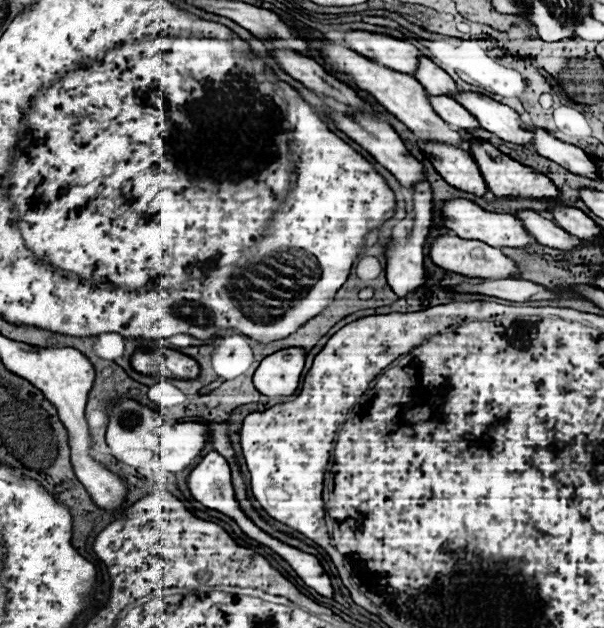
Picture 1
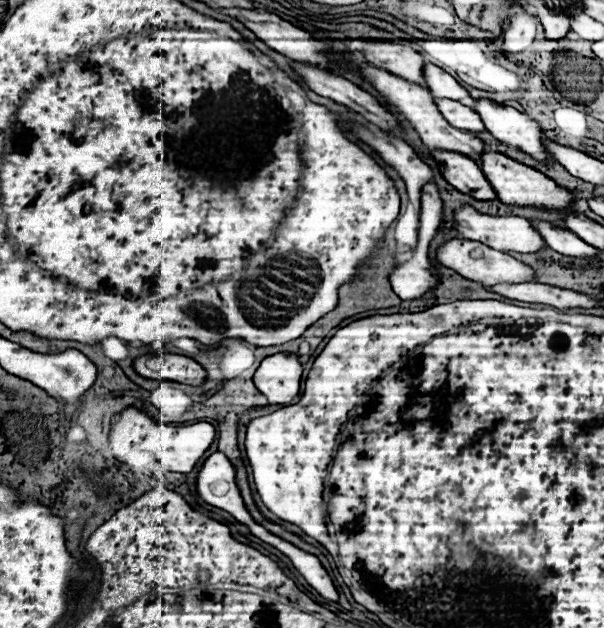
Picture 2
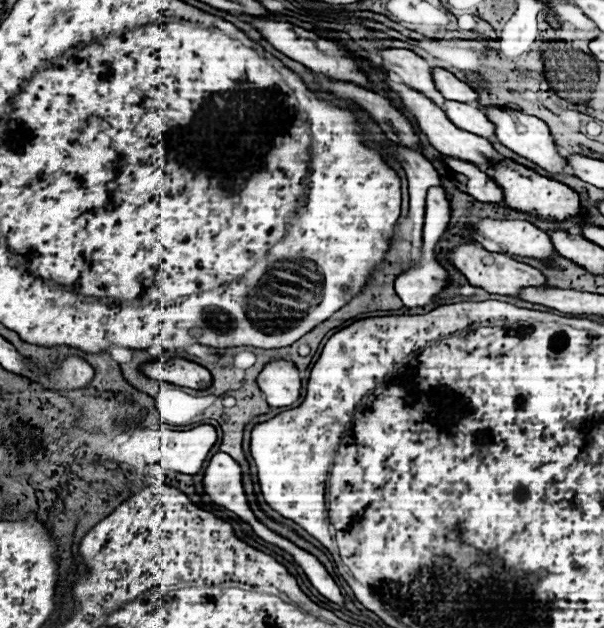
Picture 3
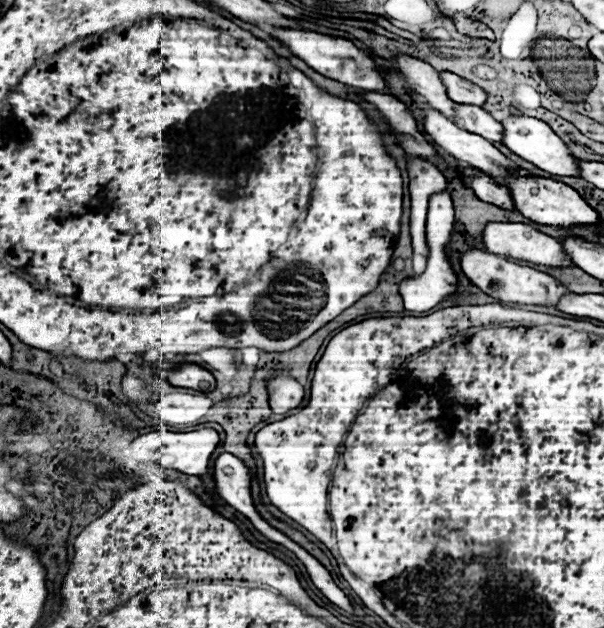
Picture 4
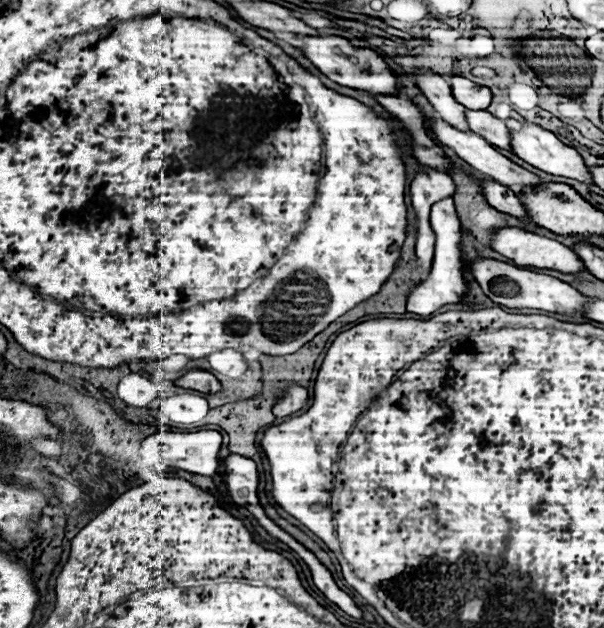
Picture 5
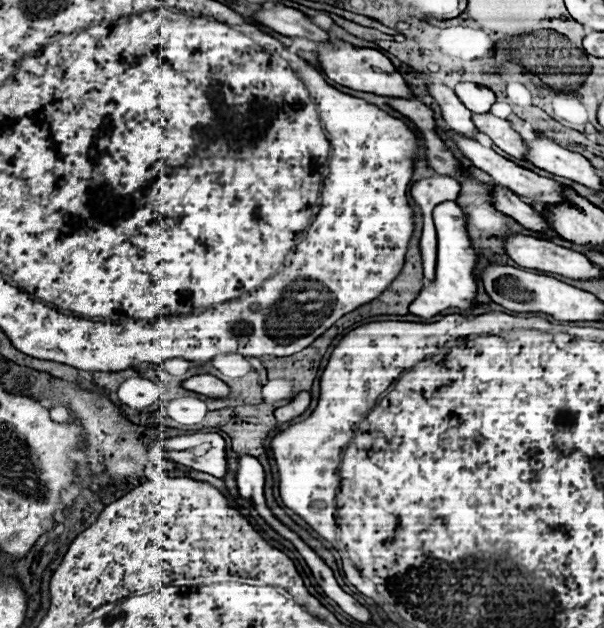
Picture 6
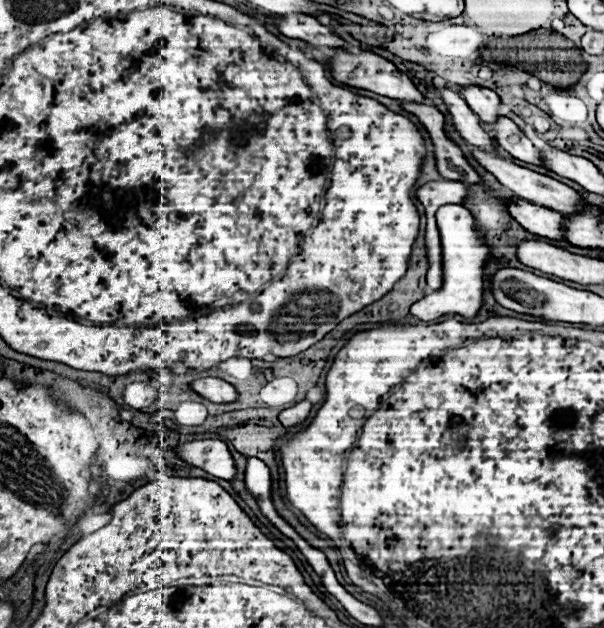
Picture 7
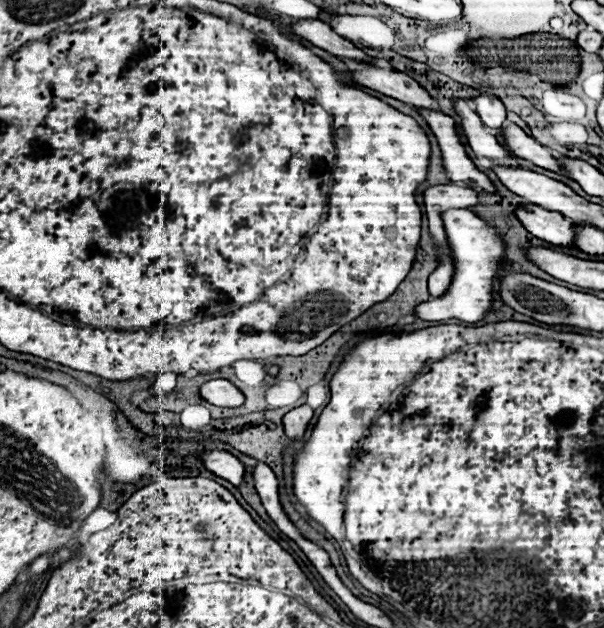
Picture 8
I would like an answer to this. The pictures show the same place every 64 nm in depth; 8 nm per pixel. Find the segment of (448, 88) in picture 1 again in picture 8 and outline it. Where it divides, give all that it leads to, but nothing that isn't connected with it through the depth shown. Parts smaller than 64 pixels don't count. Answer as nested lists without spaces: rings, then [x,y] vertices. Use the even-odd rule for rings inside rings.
[[[484,92],[484,94],[476,96],[472,102],[476,104],[476,112],[488,128],[494,128],[494,130],[502,128],[502,124],[506,120],[506,110],[504,110],[504,104],[496,96]]]

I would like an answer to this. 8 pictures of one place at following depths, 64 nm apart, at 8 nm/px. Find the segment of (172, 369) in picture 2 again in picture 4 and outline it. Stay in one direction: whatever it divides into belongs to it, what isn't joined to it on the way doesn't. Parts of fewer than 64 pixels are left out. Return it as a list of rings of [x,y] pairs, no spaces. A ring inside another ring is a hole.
[[[186,364],[180,368],[174,368],[168,376],[172,386],[180,386],[180,388],[192,388],[192,390],[202,390],[202,392],[212,392],[216,388],[216,380],[214,376],[196,366],[196,364]]]

